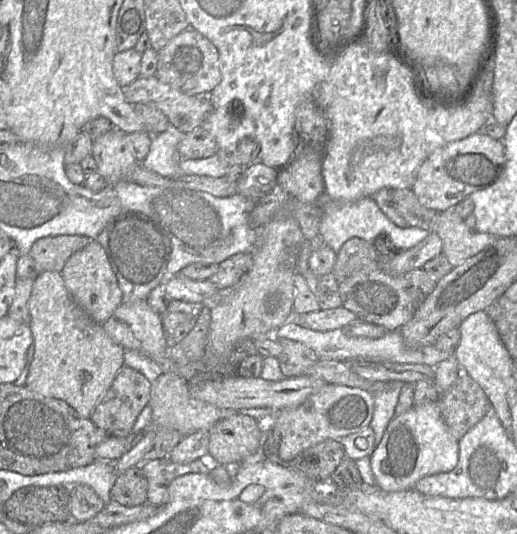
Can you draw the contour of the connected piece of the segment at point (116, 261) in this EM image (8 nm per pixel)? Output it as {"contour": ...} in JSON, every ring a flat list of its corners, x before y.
{"contour":[[122,213,104,228,96,241,106,252,122,292,122,302,146,301,149,293,167,280,172,245,155,218]]}

